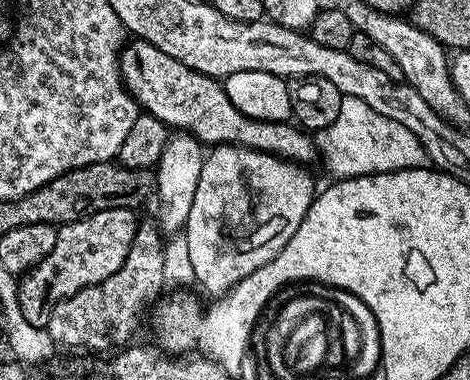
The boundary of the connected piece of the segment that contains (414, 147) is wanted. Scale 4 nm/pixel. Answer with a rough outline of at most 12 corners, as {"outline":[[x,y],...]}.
{"outline":[[345,97],[314,141],[336,180],[419,170],[410,128]]}

